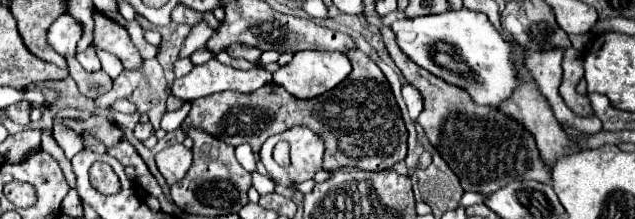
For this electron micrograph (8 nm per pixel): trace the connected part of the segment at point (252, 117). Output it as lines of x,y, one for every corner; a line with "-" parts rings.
349,49
347,57
353,65
351,75
345,81
341,81
335,89
315,99
297,99
275,83
265,85
253,93
221,91
193,101
193,107
183,125
205,129
213,137
233,147
249,143
253,153
261,149
267,137
303,125
315,131
325,141
325,163
323,163
325,169
329,171
335,171
339,167
357,167
365,171
391,169
407,155
407,129
401,119
399,107
395,103
395,97
391,93
385,75
365,53
361,53
359,49

